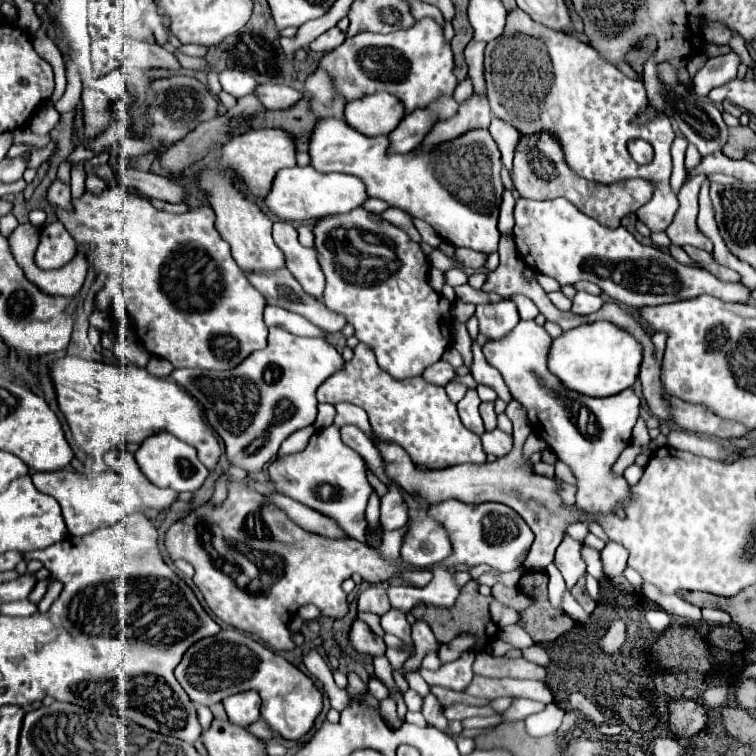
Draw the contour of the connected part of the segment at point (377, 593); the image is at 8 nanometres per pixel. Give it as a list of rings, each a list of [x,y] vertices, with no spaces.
[[[376,584],[376,586],[370,586],[368,590],[364,590],[360,594],[360,600],[358,600],[358,610],[364,610],[364,612],[376,612],[376,614],[386,614],[386,610],[390,610],[390,600],[386,596],[386,586],[382,584]]]

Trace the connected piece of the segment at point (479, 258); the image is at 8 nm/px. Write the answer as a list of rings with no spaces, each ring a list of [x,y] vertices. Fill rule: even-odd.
[[[456,248],[456,260],[468,268],[474,268],[474,270],[480,270],[484,268],[484,262],[486,262],[486,254],[482,252],[476,252],[476,250],[470,250],[470,248]]]

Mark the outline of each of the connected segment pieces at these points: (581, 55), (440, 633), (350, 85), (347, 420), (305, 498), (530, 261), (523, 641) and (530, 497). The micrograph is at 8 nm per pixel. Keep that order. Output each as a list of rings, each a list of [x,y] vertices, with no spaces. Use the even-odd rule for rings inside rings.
[[[522,10],[508,12],[504,34],[486,44],[484,50],[484,74],[486,74],[486,96],[492,106],[492,114],[508,124],[512,124],[522,136],[532,136],[540,132],[550,132],[564,150],[564,160],[568,166],[582,178],[598,184],[616,184],[630,178],[644,178],[654,184],[652,200],[642,206],[636,216],[642,224],[646,224],[652,232],[664,232],[678,210],[678,196],[670,188],[670,174],[672,174],[672,158],[670,158],[670,144],[674,140],[674,130],[666,114],[656,114],[656,118],[638,124],[636,118],[646,114],[648,98],[644,84],[640,80],[632,80],[624,76],[616,66],[602,60],[600,54],[584,44],[580,38],[564,32],[550,30],[538,22],[534,22]],[[644,138],[654,148],[654,160],[648,166],[640,166],[630,160],[628,154],[628,140]]]
[[[470,580],[466,582],[462,588],[460,588],[460,596],[456,598],[454,606],[450,608],[440,608],[440,606],[432,606],[432,604],[416,604],[412,608],[412,614],[418,618],[418,620],[424,620],[430,624],[436,640],[440,644],[448,644],[452,638],[456,638],[458,634],[462,632],[470,632],[470,634],[476,634],[476,628],[478,628],[478,638],[480,638],[480,646],[488,644],[494,636],[496,636],[496,624],[492,622],[490,618],[490,610],[488,610],[488,604],[490,604],[492,598],[484,598],[478,594],[478,584],[476,580]]]
[[[434,18],[418,20],[412,28],[392,34],[362,32],[346,38],[344,46],[334,48],[320,60],[320,68],[328,70],[336,94],[348,102],[376,94],[378,90],[388,90],[406,106],[406,114],[416,108],[426,108],[440,96],[452,96],[458,82],[452,72],[454,60],[450,44],[444,40],[442,26],[436,24]]]
[[[336,404],[336,420],[334,424],[354,424],[358,426],[362,432],[366,432],[372,440],[372,428],[368,424],[368,416],[366,412],[360,408],[360,406],[354,406],[354,404]]]
[[[334,424],[318,430],[302,452],[272,462],[268,472],[280,494],[286,494],[310,506],[312,510],[318,510],[320,514],[332,518],[342,530],[346,526],[346,534],[350,538],[366,542],[368,522],[364,518],[364,510],[370,494],[374,492],[366,478],[368,466],[362,456],[358,456],[358,452],[340,440],[340,430]]]
[[[518,198],[514,206],[514,220],[514,242],[518,254],[532,270],[546,274],[560,284],[590,280],[598,284],[610,298],[632,308],[660,306],[702,294],[710,294],[722,302],[746,302],[750,298],[750,290],[744,284],[722,282],[704,268],[684,266],[668,252],[656,246],[640,244],[624,226],[602,226],[564,198]]]
[[[512,624],[512,626],[504,626],[502,628],[502,638],[506,640],[506,642],[510,642],[512,646],[516,646],[516,648],[528,648],[528,646],[532,646],[534,644],[534,640],[530,638],[530,634],[520,626],[520,624]]]
[[[512,400],[506,408],[508,418],[514,424],[514,448],[510,454],[490,462],[490,464],[458,464],[444,470],[422,470],[414,466],[410,456],[398,446],[398,444],[378,444],[380,454],[386,462],[386,474],[396,484],[400,484],[408,494],[418,496],[420,500],[426,500],[428,506],[440,504],[444,500],[460,500],[466,504],[482,504],[482,502],[502,502],[516,510],[524,522],[532,528],[536,534],[536,540],[528,553],[524,566],[530,572],[544,572],[546,566],[554,560],[554,550],[562,542],[566,528],[574,522],[582,522],[578,512],[570,510],[564,500],[558,494],[558,482],[554,478],[546,478],[540,474],[534,474],[528,462],[522,456],[524,440],[530,434],[530,424],[526,418],[526,410],[520,406],[520,402]]]

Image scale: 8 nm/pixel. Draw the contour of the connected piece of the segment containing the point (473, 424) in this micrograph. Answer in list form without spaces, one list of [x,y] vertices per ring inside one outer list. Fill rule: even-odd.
[[[468,390],[466,396],[458,402],[458,414],[460,414],[462,424],[480,436],[484,432],[484,426],[482,426],[478,406],[480,406],[480,398],[478,398],[476,390]]]

